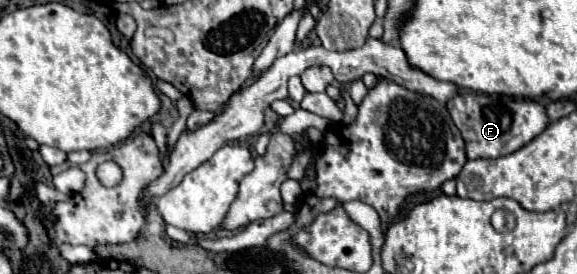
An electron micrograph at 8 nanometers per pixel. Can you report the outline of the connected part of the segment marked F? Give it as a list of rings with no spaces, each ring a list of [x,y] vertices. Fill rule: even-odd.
[[[465,92],[457,94],[447,102],[449,114],[453,114],[453,122],[459,128],[467,158],[499,158],[517,152],[527,142],[531,142],[539,132],[543,132],[551,120],[547,120],[547,110],[543,104],[521,98],[515,100],[511,96],[499,96],[499,94],[477,94],[477,92]]]

